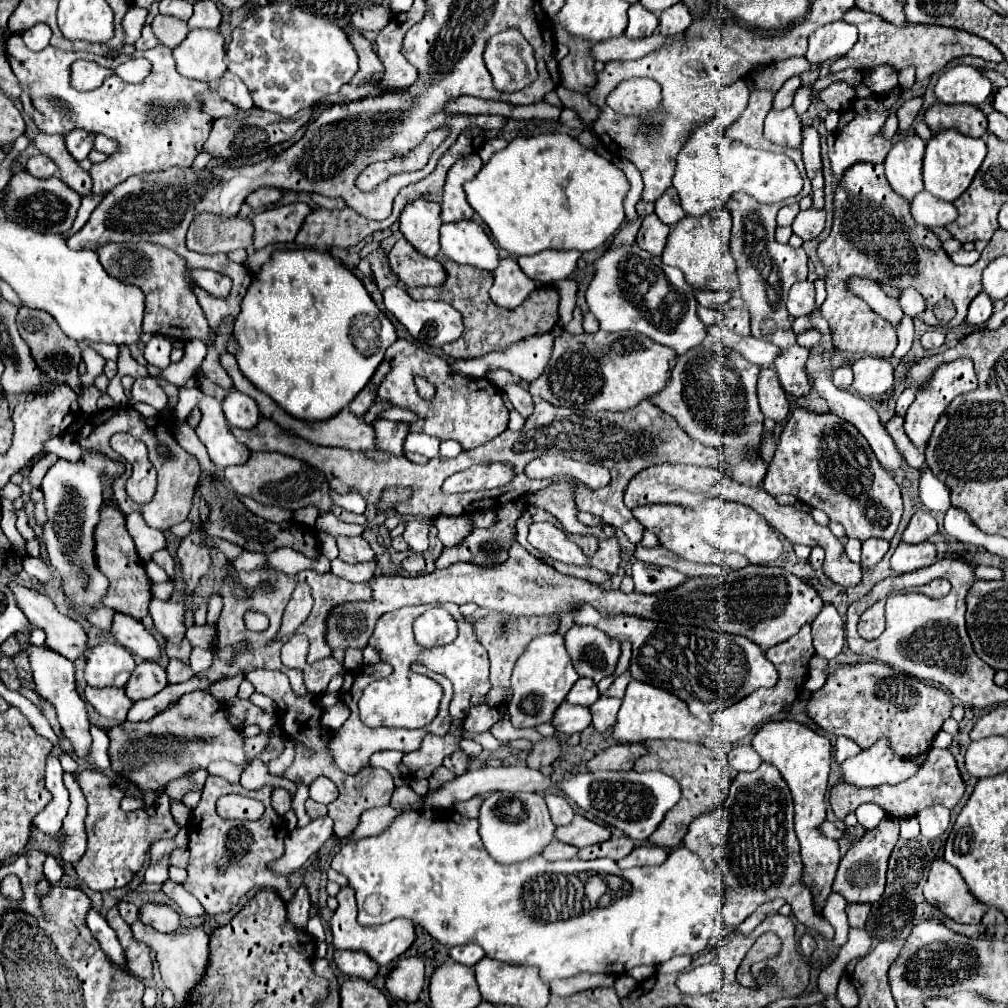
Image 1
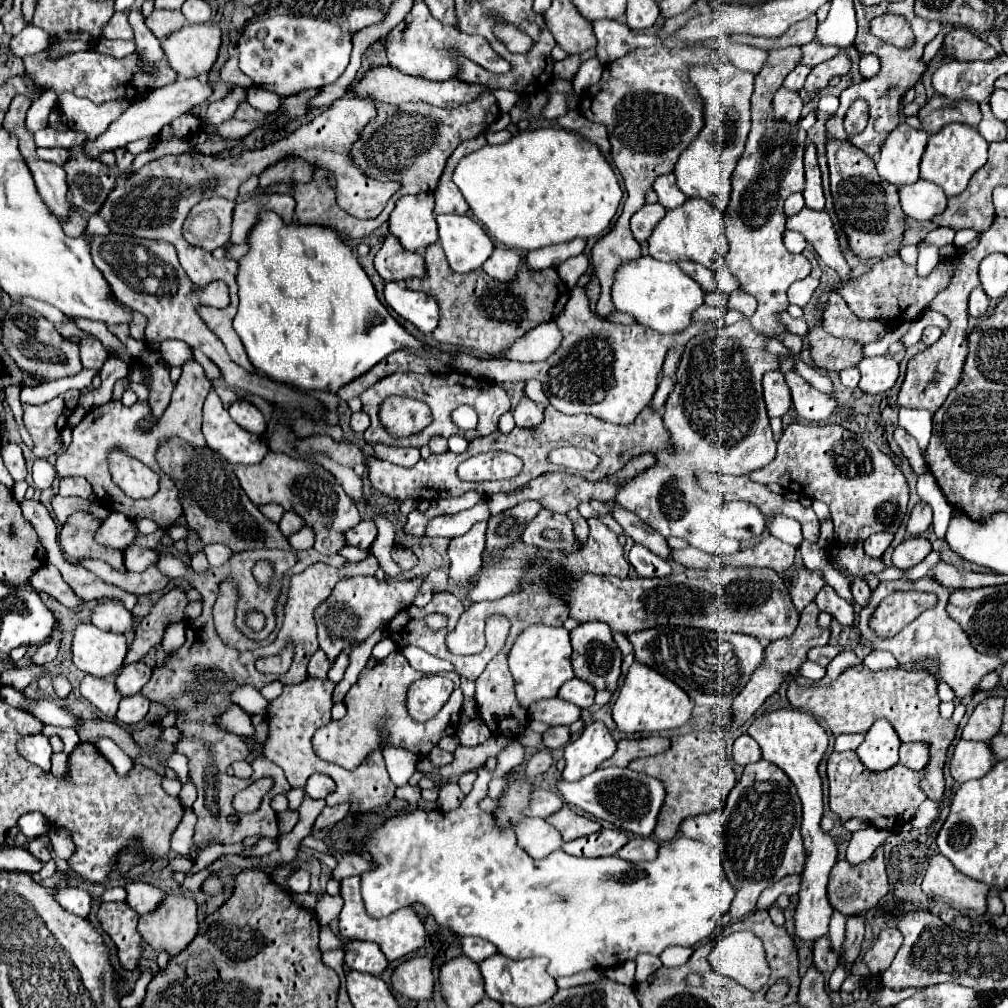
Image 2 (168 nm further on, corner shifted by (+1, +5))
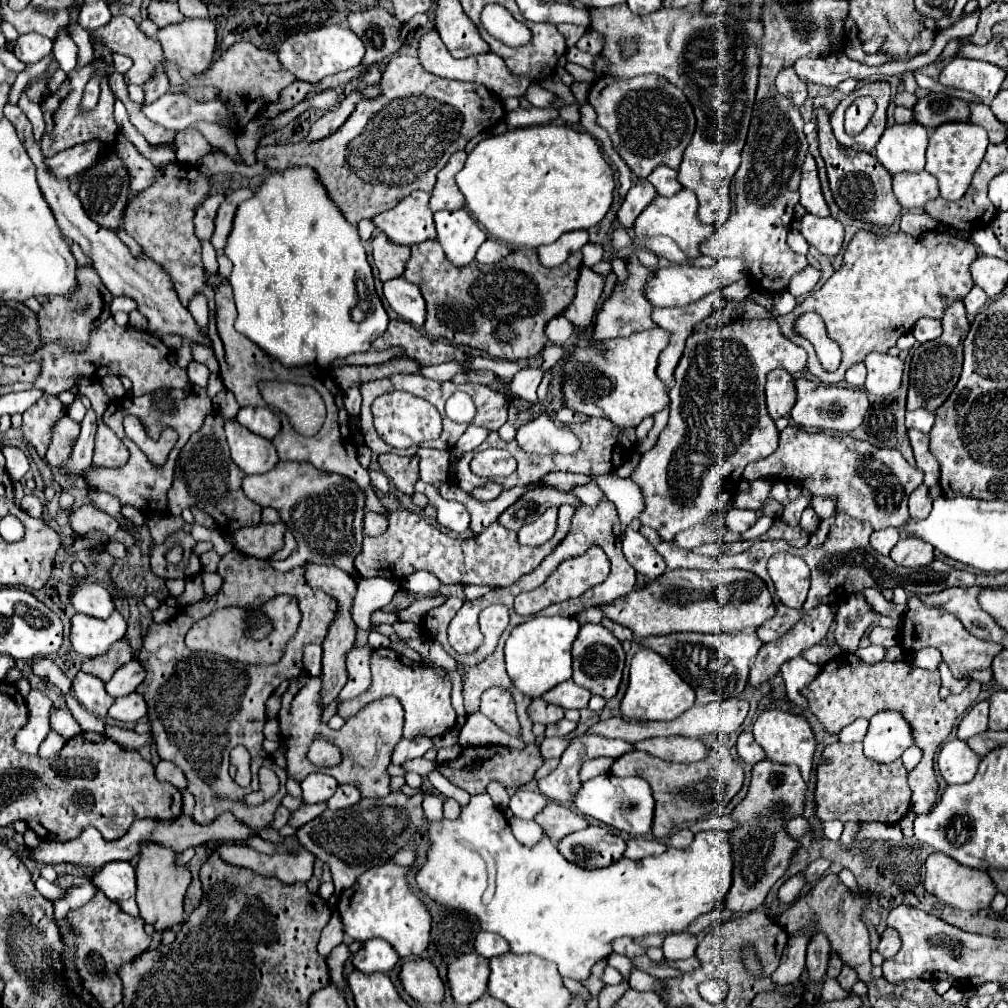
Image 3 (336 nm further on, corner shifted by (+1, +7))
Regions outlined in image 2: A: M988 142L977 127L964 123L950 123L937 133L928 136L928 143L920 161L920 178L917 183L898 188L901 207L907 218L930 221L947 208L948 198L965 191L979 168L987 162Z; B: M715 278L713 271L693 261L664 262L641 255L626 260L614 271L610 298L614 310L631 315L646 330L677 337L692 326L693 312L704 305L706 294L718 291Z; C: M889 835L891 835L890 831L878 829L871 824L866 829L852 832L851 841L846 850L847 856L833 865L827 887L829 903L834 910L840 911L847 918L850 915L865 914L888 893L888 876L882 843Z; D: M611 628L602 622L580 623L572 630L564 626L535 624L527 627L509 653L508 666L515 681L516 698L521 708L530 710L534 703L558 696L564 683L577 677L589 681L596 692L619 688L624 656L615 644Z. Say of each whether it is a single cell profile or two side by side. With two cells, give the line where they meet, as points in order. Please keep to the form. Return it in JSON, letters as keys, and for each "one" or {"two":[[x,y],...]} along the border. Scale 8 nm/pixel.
{"A":{"two":[[919,178],[934,183],[947,198]]},"B":{"two":[[678,262],[678,266],[706,293]]},"C":{"two":[[881,845],[879,844],[874,849],[869,858],[860,862],[851,863],[844,859]]},"D":{"two":[[570,630],[570,662],[575,676]]}}

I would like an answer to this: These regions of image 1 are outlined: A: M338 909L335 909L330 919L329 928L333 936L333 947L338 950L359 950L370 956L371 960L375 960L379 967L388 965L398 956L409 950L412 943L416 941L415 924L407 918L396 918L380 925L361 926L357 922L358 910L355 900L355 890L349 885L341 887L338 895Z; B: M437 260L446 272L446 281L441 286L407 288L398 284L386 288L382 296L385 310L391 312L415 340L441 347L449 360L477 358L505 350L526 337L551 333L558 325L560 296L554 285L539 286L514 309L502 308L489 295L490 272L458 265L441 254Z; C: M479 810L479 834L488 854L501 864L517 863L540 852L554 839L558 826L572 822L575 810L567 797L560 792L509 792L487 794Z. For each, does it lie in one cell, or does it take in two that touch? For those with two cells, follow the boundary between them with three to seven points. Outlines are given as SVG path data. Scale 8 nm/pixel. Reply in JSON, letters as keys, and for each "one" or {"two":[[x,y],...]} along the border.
{"A":"one","B":{"two":[[407,288],[413,299],[445,301],[460,314],[463,330],[456,339],[440,346]]},"C":{"two":[[544,794],[549,818],[557,826]]}}

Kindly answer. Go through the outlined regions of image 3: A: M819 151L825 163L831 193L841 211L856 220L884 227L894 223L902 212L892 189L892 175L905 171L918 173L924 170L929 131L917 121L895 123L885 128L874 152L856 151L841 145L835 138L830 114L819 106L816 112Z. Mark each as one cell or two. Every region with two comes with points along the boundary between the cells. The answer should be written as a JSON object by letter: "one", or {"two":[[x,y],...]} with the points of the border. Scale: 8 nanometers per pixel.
{"A":{"two":[[873,153],[880,164],[891,175]]}}

